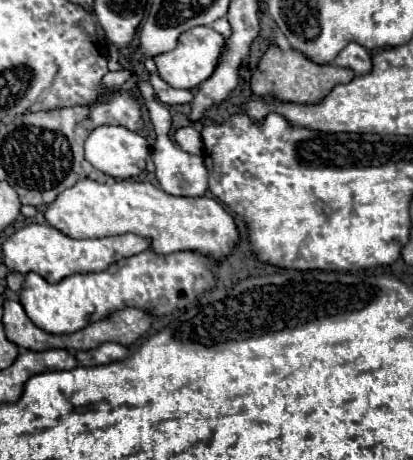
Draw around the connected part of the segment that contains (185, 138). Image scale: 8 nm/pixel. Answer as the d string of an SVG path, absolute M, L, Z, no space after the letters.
M180 127L174 131L174 141L188 153L202 155L202 139L194 127Z

